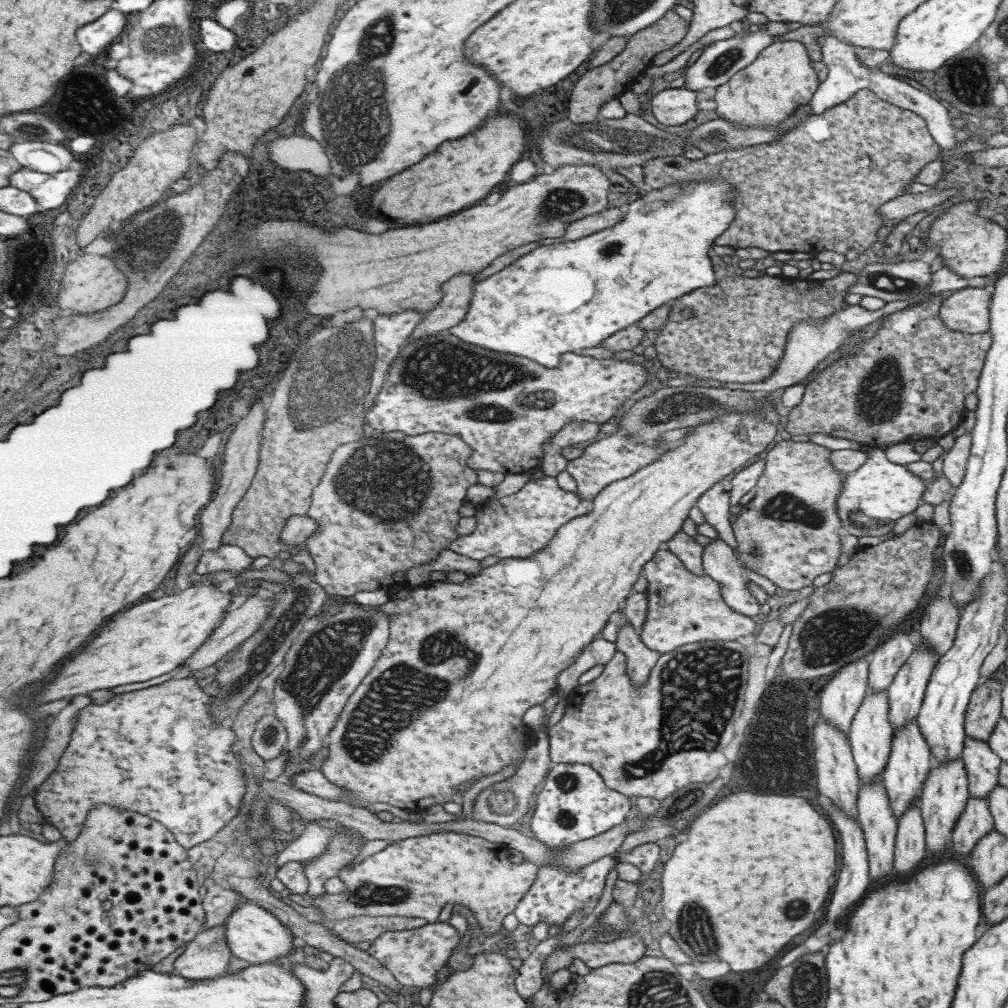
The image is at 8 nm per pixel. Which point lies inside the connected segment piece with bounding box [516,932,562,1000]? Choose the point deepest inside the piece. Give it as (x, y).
(528, 982)

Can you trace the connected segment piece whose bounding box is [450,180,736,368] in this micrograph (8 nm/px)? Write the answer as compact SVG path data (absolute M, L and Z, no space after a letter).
M697 180L687 182L687 184L669 185L663 189L649 189L641 196L633 196L627 203L627 210L622 211L622 219L613 226L574 241L539 245L537 248L527 252L519 260L513 262L513 264L501 269L497 274L478 282L475 285L473 298L471 298L470 307L465 318L457 326L450 328L450 331L457 334L457 336L461 336L461 340L465 340L465 342L471 342L471 344L477 344L477 346L497 352L525 357L547 368L556 367L562 354L576 353L582 348L598 346L601 341L610 337L611 334L616 333L618 330L626 329L662 304L689 294L692 290L714 285L716 280L709 261L709 256L712 252L710 248L714 244L714 240L725 232L729 223L736 216L735 207L730 203L730 198L734 198L734 196L736 196L736 192L727 181Z

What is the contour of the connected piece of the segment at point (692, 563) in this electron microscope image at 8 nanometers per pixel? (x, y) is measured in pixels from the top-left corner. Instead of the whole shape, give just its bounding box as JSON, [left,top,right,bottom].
[663,530,705,576]

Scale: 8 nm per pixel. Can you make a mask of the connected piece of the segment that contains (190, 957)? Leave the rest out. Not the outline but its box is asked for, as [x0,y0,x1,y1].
[174,923,233,980]

